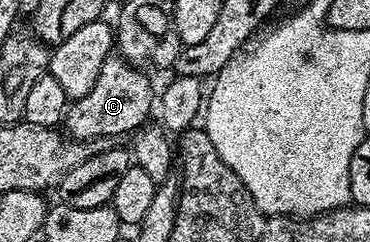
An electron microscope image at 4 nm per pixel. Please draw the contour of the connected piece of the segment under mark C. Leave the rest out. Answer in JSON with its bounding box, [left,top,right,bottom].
[65,56,153,140]

